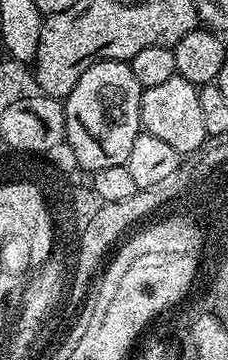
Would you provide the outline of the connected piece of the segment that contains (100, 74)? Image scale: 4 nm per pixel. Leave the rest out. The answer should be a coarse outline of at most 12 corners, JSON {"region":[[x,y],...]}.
{"region":[[128,62],[90,64],[63,99],[84,172],[126,166],[142,133]]}

